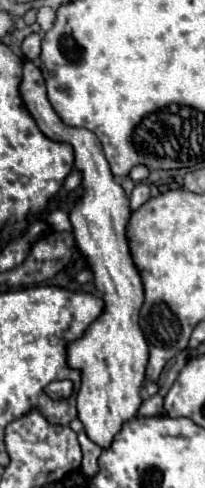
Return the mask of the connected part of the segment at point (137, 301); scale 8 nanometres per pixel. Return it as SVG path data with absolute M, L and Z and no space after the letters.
M32 61L24 63L18 89L22 103L36 121L38 129L52 141L72 145L76 155L74 167L82 173L80 195L68 217L72 223L76 249L86 259L88 269L92 271L92 281L104 301L104 311L94 323L90 323L80 339L68 343L66 355L68 367L80 371L82 375L82 385L76 395L78 419L82 421L86 435L96 445L106 449L110 447L114 435L120 431L122 423L134 419L138 413L138 407L142 403L144 371L148 363L148 345L138 325L138 313L144 303L144 287L126 241L130 205L124 189L112 177L110 165L102 153L96 135L88 129L68 127L60 121L46 97L44 77Z

